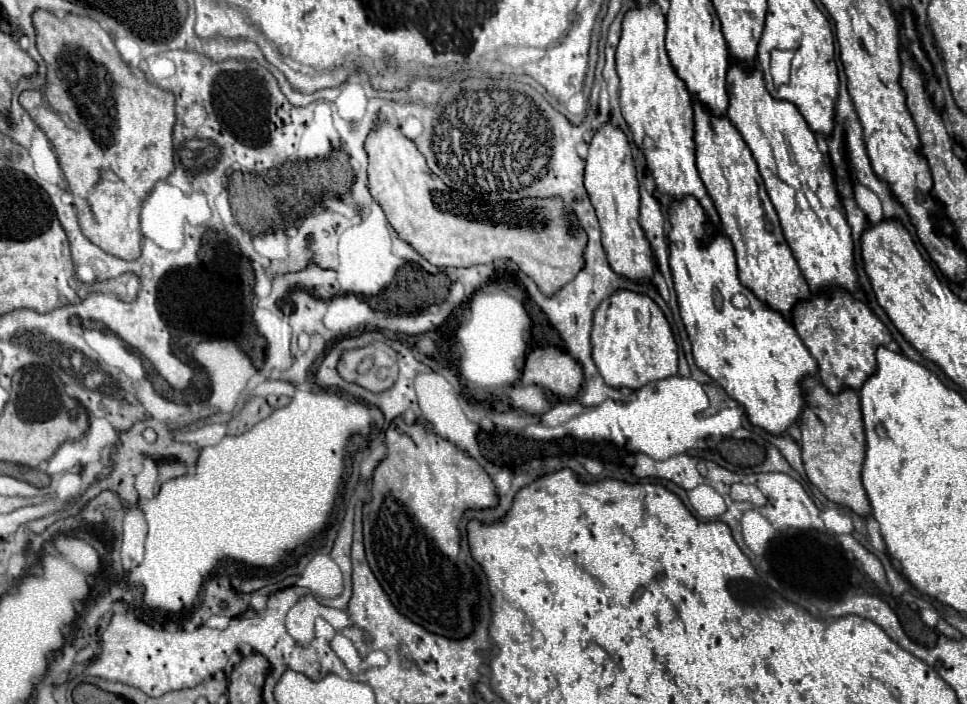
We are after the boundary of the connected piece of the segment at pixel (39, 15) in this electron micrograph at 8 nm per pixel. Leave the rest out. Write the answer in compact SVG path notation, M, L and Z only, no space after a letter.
M37 10L33 22L37 28L37 48L47 62L47 88L33 92L25 90L19 96L19 102L55 148L59 166L67 176L67 184L75 200L81 232L103 252L121 260L137 260L141 256L143 240L139 226L141 204L149 190L159 180L165 180L175 168L175 98L159 86L149 84L139 70L131 70L125 64L99 22L73 14L57 18L45 10Z

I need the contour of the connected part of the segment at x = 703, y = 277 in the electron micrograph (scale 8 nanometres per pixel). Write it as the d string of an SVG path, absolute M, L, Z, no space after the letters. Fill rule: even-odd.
M687 196L687 198L681 198L679 202L671 202L669 220L673 226L673 230L669 232L669 238L671 238L669 264L673 272L681 318L687 328L689 340L693 344L695 364L715 382L719 382L719 386L745 408L745 416L749 418L751 426L763 428L773 436L787 434L787 428L799 422L801 412L805 408L805 394L801 388L801 380L809 376L817 376L815 358L809 354L809 350L801 342L793 324L789 324L779 312L763 306L763 302L759 302L751 294L751 290L741 286L737 276L735 254L729 238L713 230L713 226L707 222L707 216L703 214L703 208L695 198ZM707 236L711 236L713 240L705 246L703 238ZM713 290L719 290L723 296L721 310L715 310L713 306Z

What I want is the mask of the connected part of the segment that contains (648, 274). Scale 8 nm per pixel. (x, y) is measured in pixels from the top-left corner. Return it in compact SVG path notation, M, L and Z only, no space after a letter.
M603 124L589 144L589 156L585 162L585 188L601 224L601 242L609 266L627 280L639 284L651 282L655 264L649 240L639 226L639 184L627 136L611 124Z

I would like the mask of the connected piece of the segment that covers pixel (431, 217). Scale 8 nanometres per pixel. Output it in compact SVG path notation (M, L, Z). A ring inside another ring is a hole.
M391 124L377 126L367 142L365 150L369 154L369 190L373 198L385 210L389 224L395 228L399 238L417 250L427 262L437 268L469 268L477 264L491 264L495 260L511 260L527 274L545 296L553 296L565 284L569 284L585 266L583 250L587 246L587 234L579 226L575 214L567 210L561 198L523 198L515 202L481 202L471 200L465 194L449 196L451 188L435 176L425 156L417 146L401 134L401 130Z

